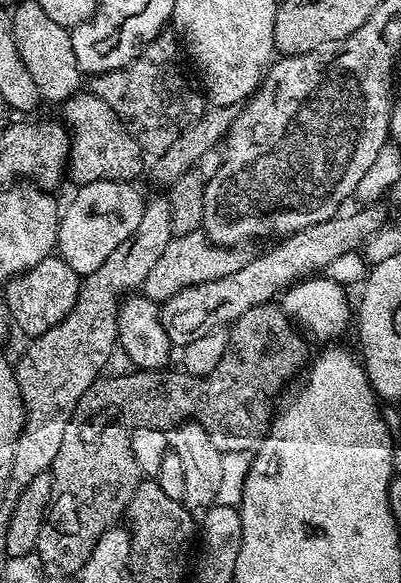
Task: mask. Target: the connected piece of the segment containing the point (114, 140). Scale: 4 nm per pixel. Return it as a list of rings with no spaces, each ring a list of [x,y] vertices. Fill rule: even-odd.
[[[108,109],[93,111],[71,135],[68,174],[73,175],[74,184],[84,185],[95,181],[119,181],[133,183],[141,175],[141,146],[135,141],[125,124]]]

